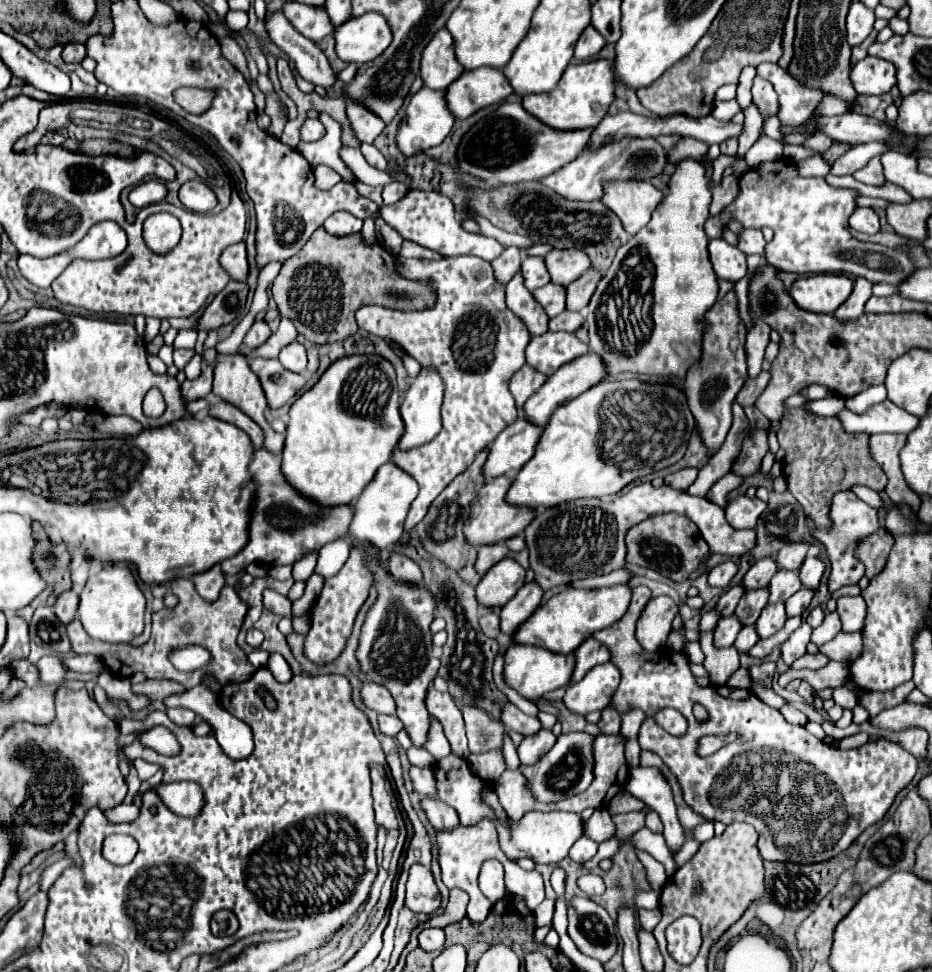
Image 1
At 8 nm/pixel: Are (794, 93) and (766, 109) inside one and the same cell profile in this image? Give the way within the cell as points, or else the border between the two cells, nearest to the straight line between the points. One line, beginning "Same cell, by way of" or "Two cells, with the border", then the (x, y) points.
Two cells, with the border (757, 76), (761, 76), (761, 78), (765, 78), (769, 80), (769, 83), (773, 84), (779, 100), (779, 112), (777, 115)

